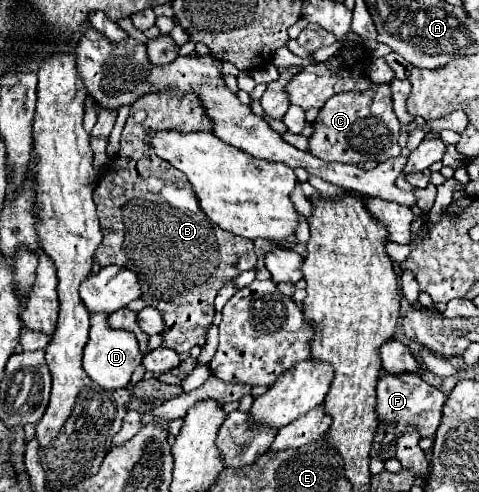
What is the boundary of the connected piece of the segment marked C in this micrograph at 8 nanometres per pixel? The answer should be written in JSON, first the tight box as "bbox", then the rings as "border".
{"bbox":[309,83,401,163],"border":[[[389,83],[373,85],[367,93],[339,93],[329,98],[321,107],[315,123],[313,135],[309,137],[309,153],[323,161],[339,163],[367,163],[367,161],[387,161],[401,153],[399,139],[399,119],[393,113],[391,87]]]}

